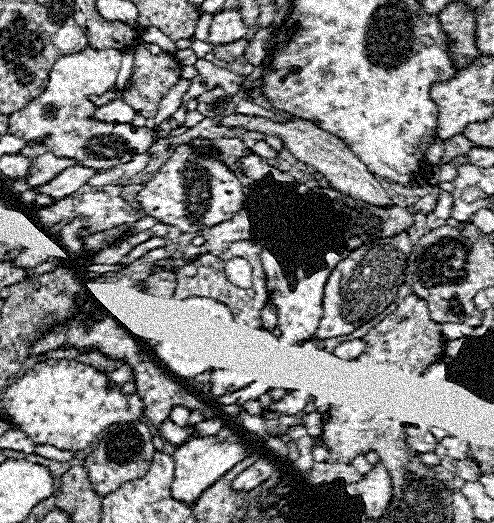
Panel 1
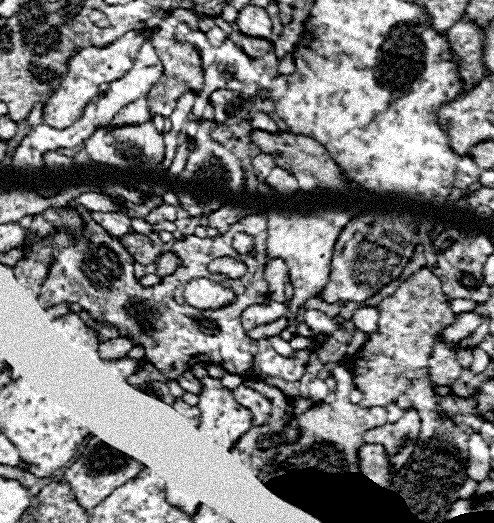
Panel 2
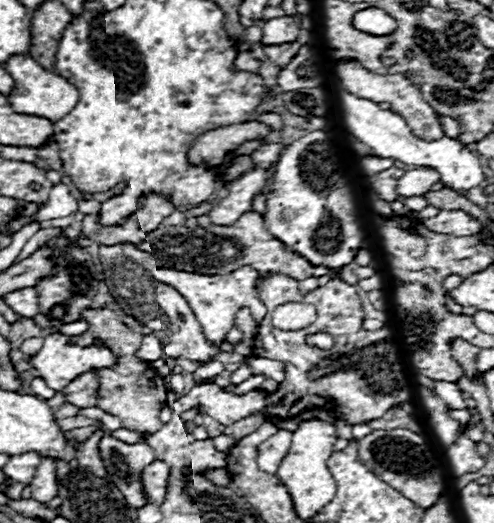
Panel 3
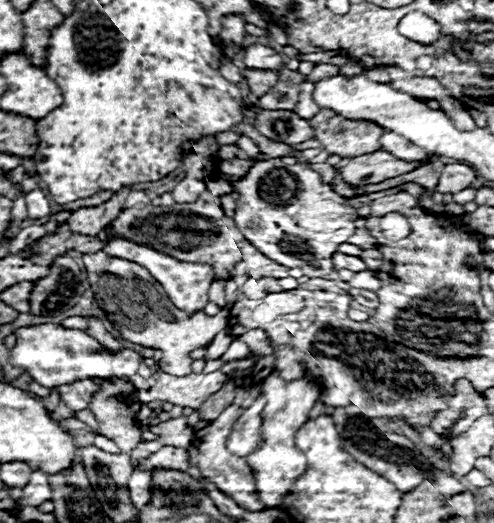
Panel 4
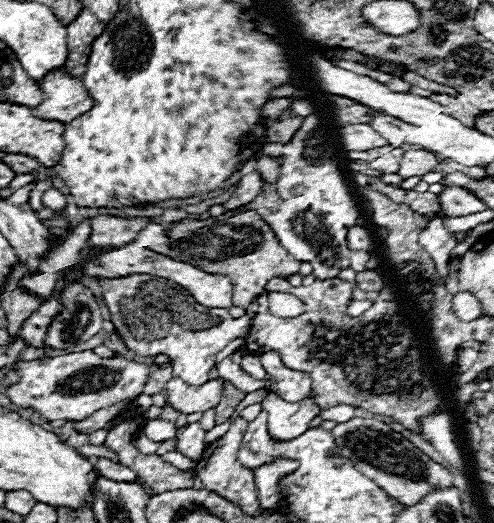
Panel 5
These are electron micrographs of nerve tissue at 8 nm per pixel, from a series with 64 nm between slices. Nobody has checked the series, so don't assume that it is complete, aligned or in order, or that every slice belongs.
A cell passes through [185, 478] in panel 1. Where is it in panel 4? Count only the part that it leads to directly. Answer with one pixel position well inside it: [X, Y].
[275, 464]

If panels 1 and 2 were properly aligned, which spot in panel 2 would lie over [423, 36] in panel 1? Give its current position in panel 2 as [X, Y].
[436, 51]

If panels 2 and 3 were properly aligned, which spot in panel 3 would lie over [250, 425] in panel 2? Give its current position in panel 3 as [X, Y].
[272, 471]

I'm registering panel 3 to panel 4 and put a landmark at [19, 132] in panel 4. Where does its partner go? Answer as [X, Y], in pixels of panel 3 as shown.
[37, 130]

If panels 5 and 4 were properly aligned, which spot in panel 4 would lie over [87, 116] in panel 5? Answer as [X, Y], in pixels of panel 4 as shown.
[58, 111]

